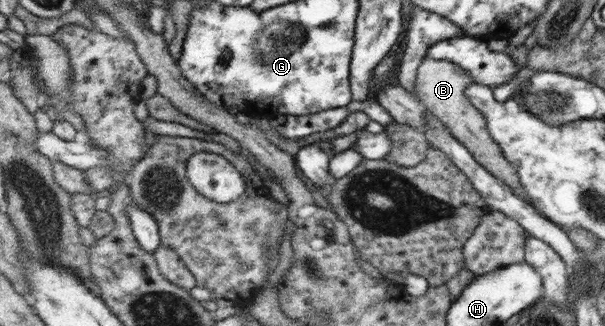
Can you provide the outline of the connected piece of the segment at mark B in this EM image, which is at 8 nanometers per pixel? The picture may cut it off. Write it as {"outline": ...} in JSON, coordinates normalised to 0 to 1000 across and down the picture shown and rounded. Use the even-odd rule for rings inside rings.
{"outline":[[[702,175],[698,178],[688,224],[686,279],[689,279],[689,298],[696,316],[726,365],[727,377],[739,390],[755,433],[775,460],[792,506],[797,506],[812,537],[826,546],[851,598],[868,613],[868,583],[860,558],[853,509],[833,479],[831,460],[808,411],[805,362],[780,322],[780,310],[769,285],[769,273],[782,258],[780,227],[775,224],[775,215],[762,209],[747,187]]]}

